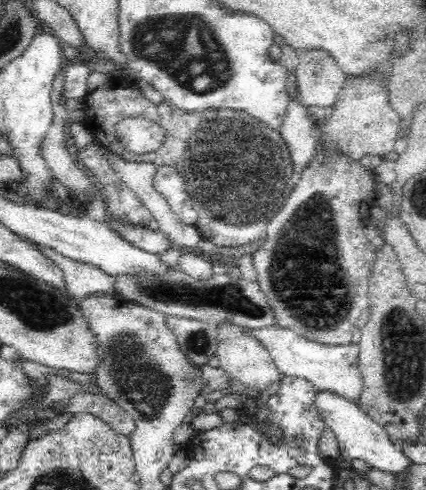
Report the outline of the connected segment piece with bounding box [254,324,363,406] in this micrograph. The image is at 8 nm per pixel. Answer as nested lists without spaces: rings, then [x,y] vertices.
[[[277,324],[254,331],[254,335],[262,340],[281,376],[302,378],[310,382],[318,393],[337,394],[339,398],[358,406],[363,386],[358,367],[359,344],[322,345],[297,336],[292,330],[280,328]]]

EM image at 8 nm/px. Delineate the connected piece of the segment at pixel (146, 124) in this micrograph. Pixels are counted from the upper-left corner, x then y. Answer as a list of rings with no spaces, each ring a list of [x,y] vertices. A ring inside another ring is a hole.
[[[146,116],[122,118],[116,124],[115,134],[125,150],[138,155],[158,152],[166,146],[165,128],[157,120]]]

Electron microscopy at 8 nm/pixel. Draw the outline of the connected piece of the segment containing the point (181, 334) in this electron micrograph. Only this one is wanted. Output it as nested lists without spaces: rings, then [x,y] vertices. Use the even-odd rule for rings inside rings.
[[[167,318],[178,345],[192,363],[205,366],[212,356],[218,356],[219,343],[214,323],[204,323],[191,318]]]

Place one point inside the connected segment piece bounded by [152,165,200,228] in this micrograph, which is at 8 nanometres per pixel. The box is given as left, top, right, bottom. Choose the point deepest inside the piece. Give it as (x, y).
(167, 181)

